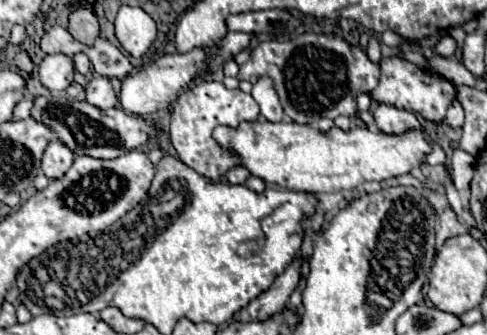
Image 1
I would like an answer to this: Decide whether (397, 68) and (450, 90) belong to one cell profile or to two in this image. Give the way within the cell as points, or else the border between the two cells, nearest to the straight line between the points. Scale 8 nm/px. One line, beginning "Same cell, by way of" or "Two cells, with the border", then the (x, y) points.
Same cell, by way of (432, 94), (441, 83)

